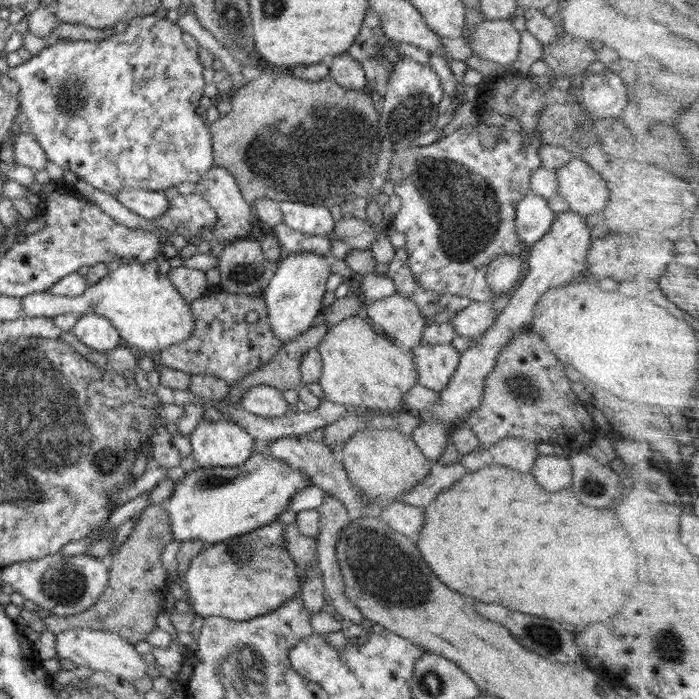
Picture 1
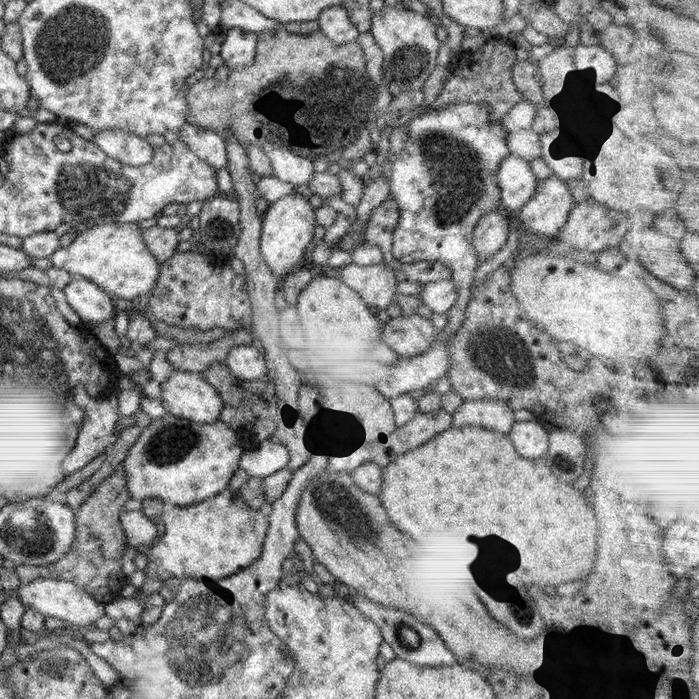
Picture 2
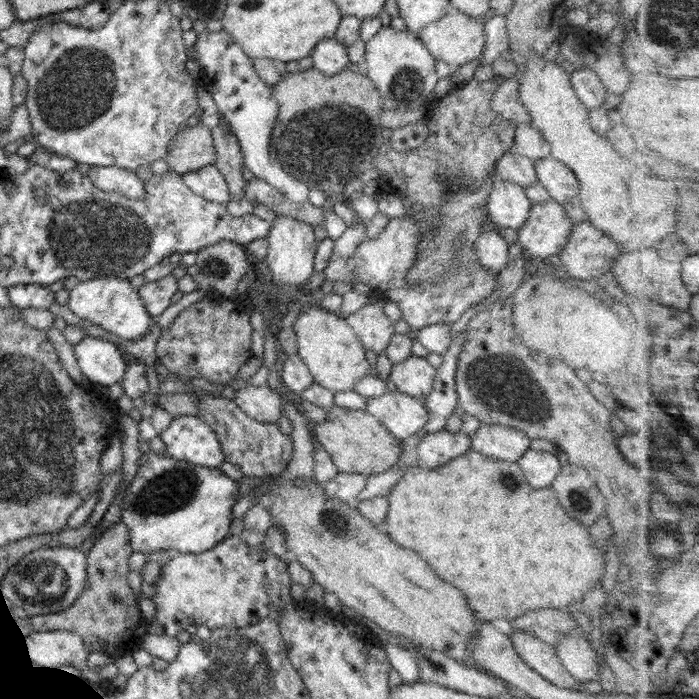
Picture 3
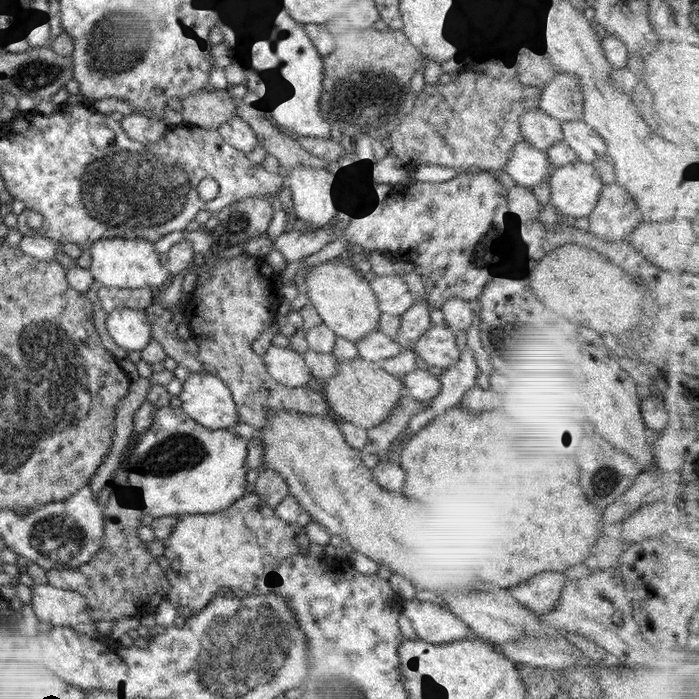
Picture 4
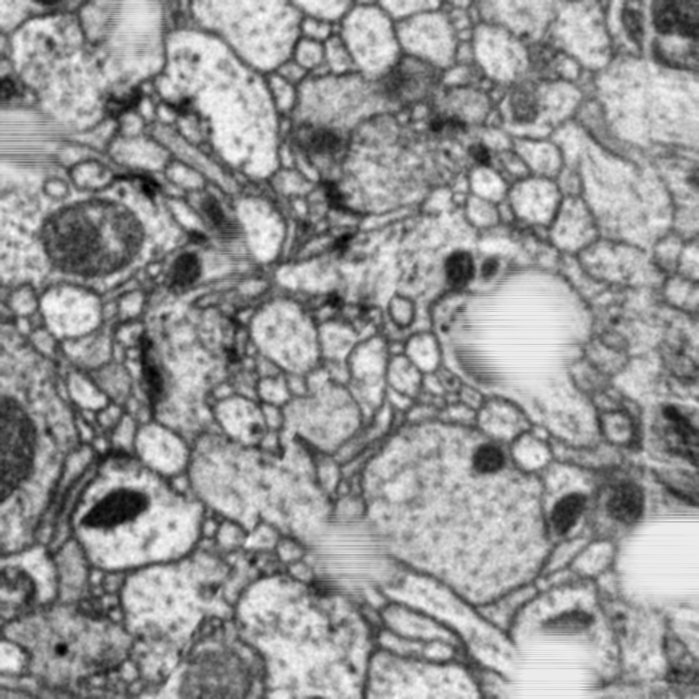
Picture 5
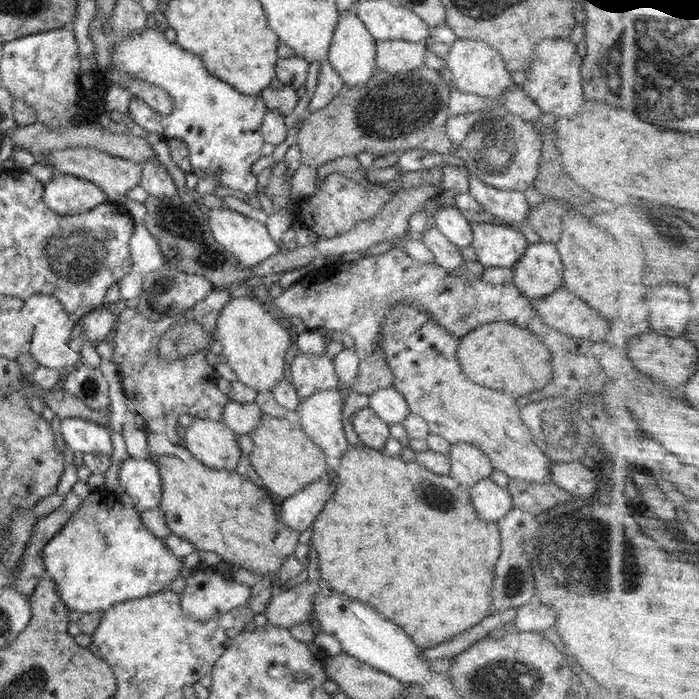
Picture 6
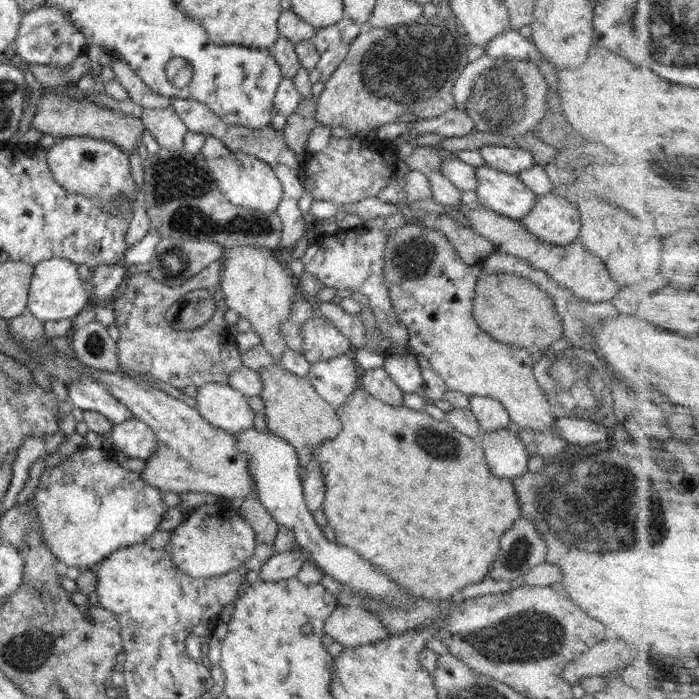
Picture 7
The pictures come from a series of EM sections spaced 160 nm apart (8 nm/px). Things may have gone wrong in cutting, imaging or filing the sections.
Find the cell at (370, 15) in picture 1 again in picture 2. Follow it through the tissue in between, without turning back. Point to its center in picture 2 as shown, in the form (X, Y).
(357, 5)

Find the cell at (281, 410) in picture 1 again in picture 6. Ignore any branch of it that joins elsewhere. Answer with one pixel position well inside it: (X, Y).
(215, 445)

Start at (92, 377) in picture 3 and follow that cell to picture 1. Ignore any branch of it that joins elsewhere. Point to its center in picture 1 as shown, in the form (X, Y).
(93, 331)

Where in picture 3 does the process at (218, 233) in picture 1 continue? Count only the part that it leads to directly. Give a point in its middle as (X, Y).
(209, 182)

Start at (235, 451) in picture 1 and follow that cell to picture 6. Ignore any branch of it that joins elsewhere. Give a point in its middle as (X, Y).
(141, 479)

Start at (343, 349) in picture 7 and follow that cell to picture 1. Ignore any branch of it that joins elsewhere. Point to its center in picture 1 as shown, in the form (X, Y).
(400, 317)

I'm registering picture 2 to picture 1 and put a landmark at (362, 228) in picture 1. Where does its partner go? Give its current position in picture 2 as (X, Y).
(354, 190)

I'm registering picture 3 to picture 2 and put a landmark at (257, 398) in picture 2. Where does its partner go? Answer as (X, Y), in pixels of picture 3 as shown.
(273, 439)

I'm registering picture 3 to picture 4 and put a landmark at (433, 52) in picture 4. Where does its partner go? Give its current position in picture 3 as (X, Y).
(393, 87)

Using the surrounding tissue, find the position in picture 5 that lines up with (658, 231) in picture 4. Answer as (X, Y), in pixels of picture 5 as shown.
(628, 251)

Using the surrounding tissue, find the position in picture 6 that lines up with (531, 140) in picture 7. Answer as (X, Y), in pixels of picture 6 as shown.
(514, 182)

